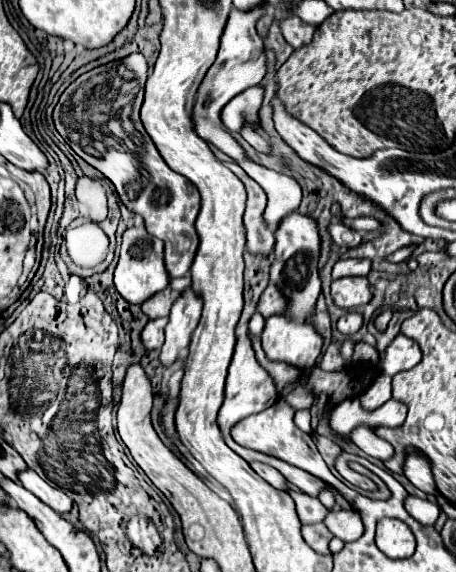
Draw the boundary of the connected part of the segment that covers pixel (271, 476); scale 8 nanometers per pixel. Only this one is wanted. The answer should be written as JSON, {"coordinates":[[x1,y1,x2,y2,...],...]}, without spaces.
{"coordinates":[[252,463,252,469,254,469,264,481,268,481,272,487,276,487,276,489,286,489,286,479,284,479,276,469,272,469,272,467,264,465,264,463]]}

